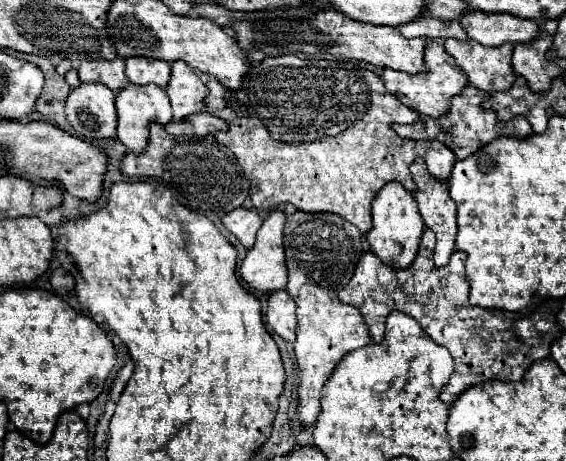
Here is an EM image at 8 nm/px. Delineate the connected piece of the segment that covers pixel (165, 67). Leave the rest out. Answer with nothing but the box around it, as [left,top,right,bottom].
[127,57,171,87]

